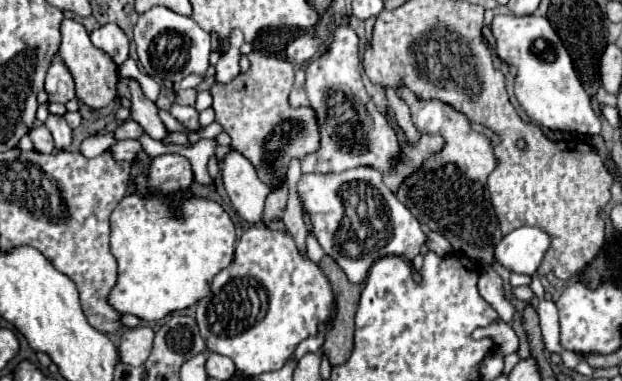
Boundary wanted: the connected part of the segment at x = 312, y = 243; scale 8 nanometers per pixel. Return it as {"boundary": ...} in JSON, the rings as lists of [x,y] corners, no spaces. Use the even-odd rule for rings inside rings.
{"boundary":[[[305,211],[305,215],[303,215],[303,219],[305,219],[305,225],[307,225],[307,241],[305,241],[305,243],[307,243],[307,255],[309,255],[311,259],[315,259],[315,263],[319,263],[325,253],[323,253],[319,241],[317,241],[315,235],[313,235],[313,225],[311,225],[311,217],[309,217],[307,211]]]}

